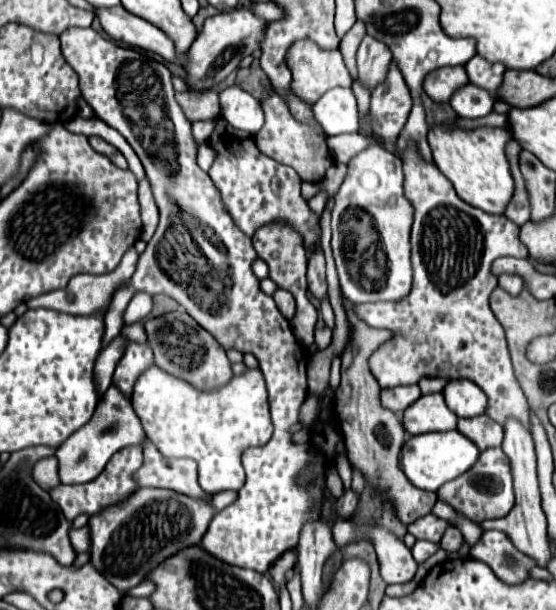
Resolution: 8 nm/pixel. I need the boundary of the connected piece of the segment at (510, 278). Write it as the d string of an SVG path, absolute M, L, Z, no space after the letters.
M502 273L500 275L500 281L498 281L498 285L500 287L504 287L506 291L510 291L510 295L516 295L516 293L520 293L520 289L522 289L522 277L520 275L516 275L516 273Z

